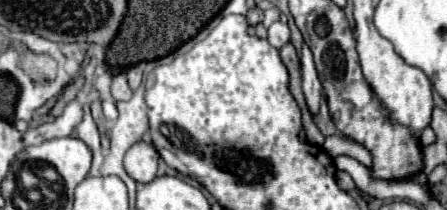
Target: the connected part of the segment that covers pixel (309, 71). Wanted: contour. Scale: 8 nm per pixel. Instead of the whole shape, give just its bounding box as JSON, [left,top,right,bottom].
[300,42,322,112]

